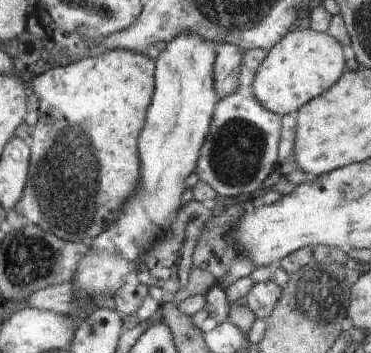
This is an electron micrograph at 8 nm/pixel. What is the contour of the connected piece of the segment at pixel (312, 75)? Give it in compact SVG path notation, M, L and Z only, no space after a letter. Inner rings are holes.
M311 29L289 31L285 38L279 40L273 48L267 51L265 60L259 64L259 68L255 72L252 84L255 100L269 112L274 112L281 116L293 114L303 104L307 104L316 96L327 92L341 78L343 71L347 70L345 66L346 60L341 44L335 38L331 38L329 34L315 32L315 30Z

